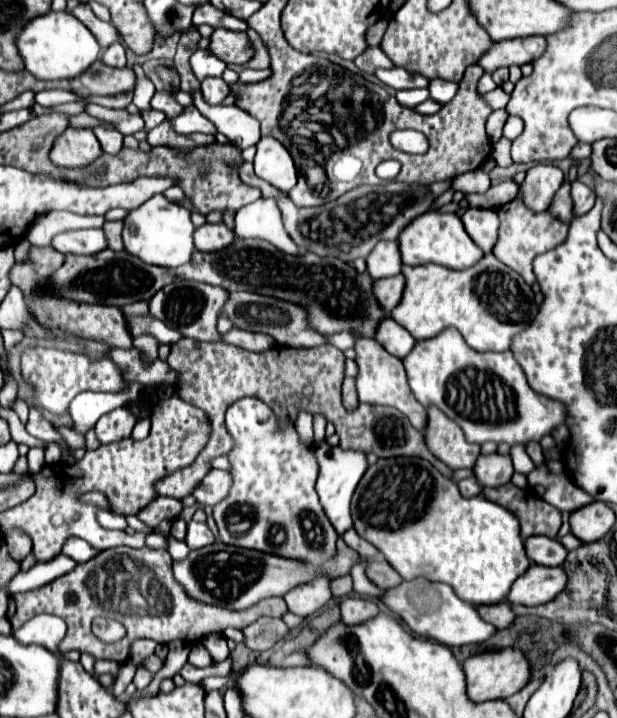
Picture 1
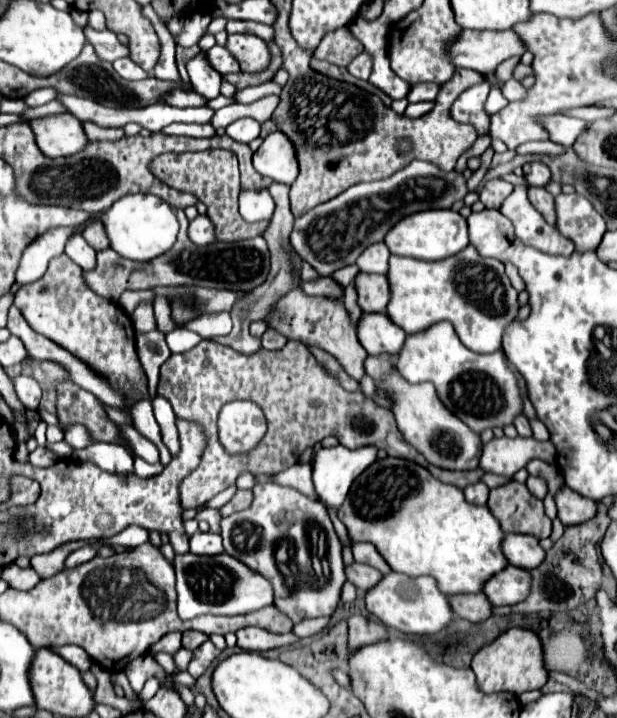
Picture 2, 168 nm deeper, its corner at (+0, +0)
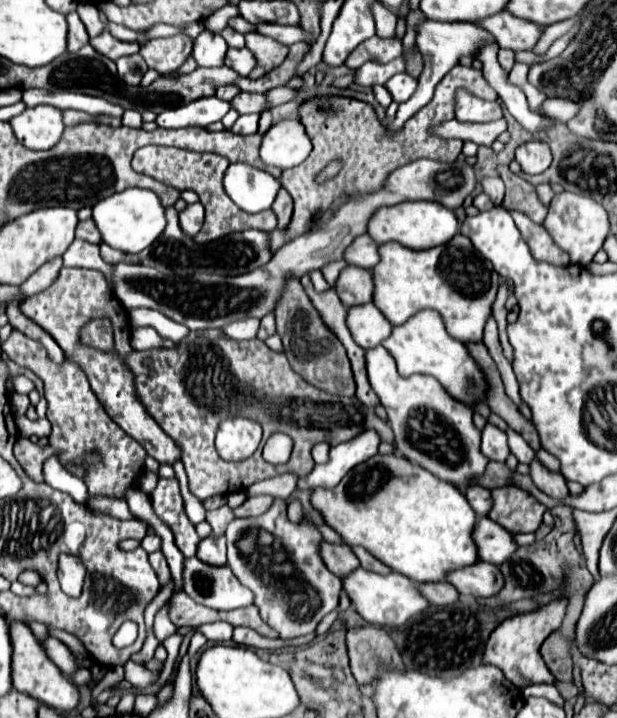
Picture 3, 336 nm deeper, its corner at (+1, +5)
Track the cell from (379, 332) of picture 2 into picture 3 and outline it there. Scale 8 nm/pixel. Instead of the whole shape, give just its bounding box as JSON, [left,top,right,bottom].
[347,303,393,351]

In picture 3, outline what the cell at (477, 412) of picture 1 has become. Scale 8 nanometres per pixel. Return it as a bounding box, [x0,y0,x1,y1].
[383,309,491,409]

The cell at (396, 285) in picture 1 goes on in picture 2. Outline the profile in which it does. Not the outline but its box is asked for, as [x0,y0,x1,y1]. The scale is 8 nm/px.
[354,272,390,312]

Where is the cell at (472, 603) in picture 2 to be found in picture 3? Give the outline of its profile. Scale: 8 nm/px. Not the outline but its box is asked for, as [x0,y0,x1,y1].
[419,581,461,605]

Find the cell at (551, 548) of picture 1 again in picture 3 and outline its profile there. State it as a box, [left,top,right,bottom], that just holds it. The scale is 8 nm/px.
[473,517,519,565]

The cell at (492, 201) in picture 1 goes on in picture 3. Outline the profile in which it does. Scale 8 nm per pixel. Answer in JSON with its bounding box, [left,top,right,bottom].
[481,177,505,205]

